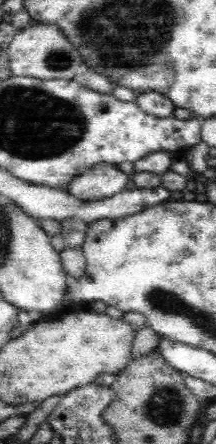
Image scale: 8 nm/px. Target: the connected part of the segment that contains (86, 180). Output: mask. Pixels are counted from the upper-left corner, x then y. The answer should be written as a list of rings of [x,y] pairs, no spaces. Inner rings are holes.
[[[94,165],[89,173],[82,173],[73,178],[68,185],[70,195],[86,202],[103,200],[125,190],[128,177],[116,166]]]

